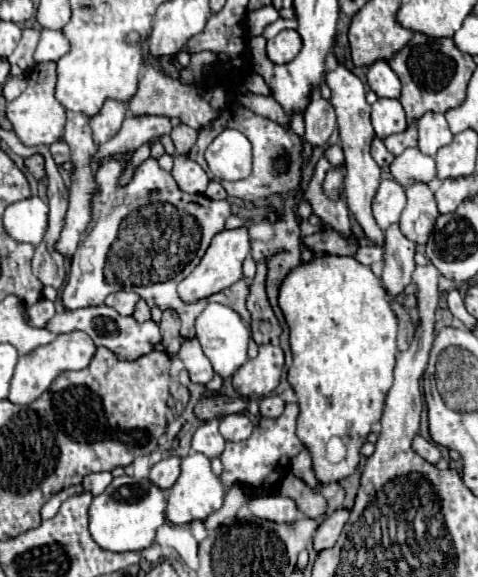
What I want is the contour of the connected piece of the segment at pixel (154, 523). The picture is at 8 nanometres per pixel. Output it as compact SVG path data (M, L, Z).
M129 475L115 477L103 495L97 495L89 509L89 531L95 543L107 551L143 551L155 541L157 529L165 523L165 491Z

